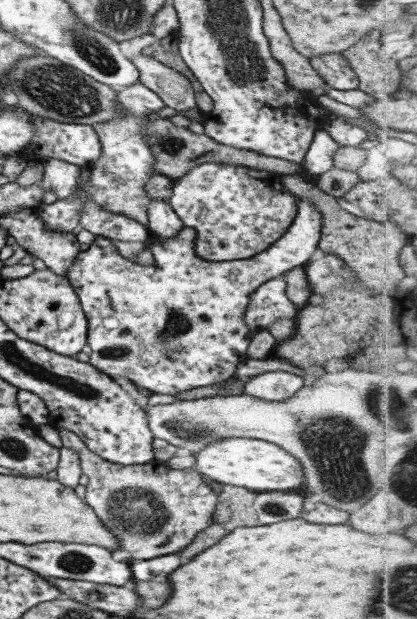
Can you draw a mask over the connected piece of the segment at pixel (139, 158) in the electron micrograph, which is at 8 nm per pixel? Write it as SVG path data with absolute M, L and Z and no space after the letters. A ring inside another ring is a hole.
M138 81L117 91L115 110L119 115L103 122L99 131L95 132L101 144L101 153L89 169L86 191L89 198L100 209L125 214L144 226L147 225L145 205L150 199L143 192L143 184L155 171L153 155L142 139L142 125L153 121L155 112L163 107L161 99Z

